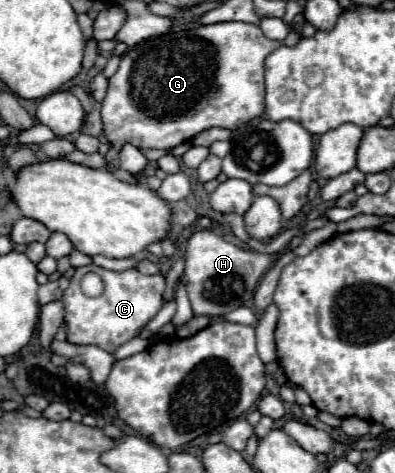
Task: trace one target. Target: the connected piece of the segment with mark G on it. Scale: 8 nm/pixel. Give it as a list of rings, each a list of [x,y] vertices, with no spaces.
[[[221,22],[211,26],[195,26],[189,30],[171,30],[163,36],[151,38],[121,58],[119,70],[109,78],[107,96],[101,102],[103,132],[117,152],[125,144],[137,148],[173,148],[191,142],[199,132],[219,126],[237,130],[245,122],[259,118],[265,112],[265,58],[281,48],[295,46],[301,36],[291,30],[285,40],[269,40],[259,26],[245,22]]]

